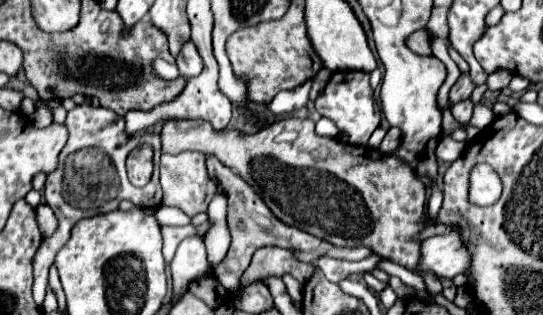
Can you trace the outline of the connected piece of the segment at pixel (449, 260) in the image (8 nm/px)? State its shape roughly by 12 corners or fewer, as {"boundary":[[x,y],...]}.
{"boundary":[[457,226],[423,240],[421,270],[467,274],[473,254]]}

